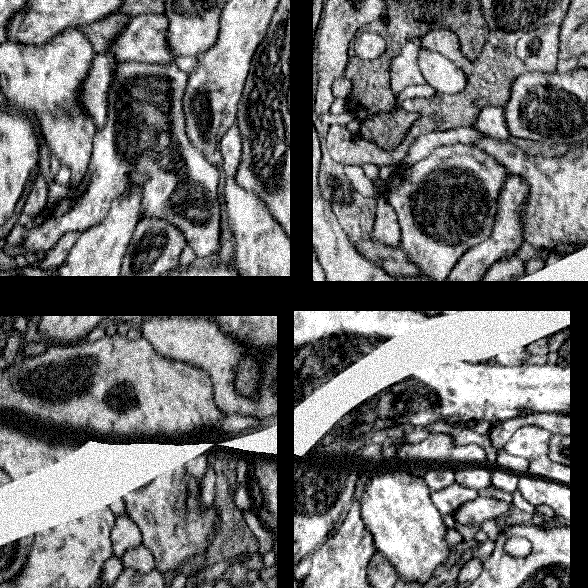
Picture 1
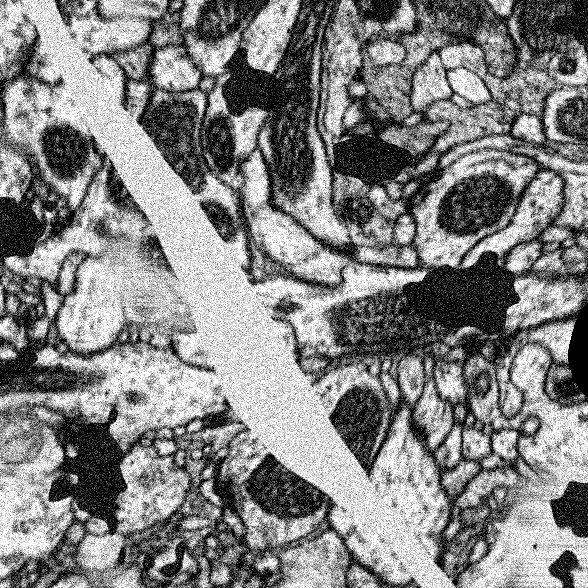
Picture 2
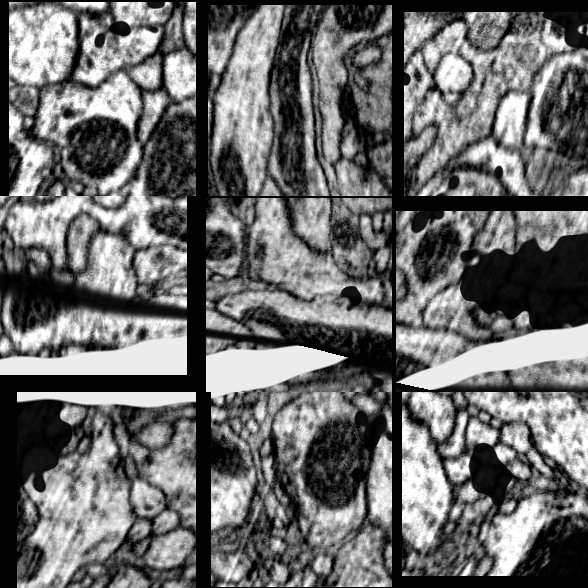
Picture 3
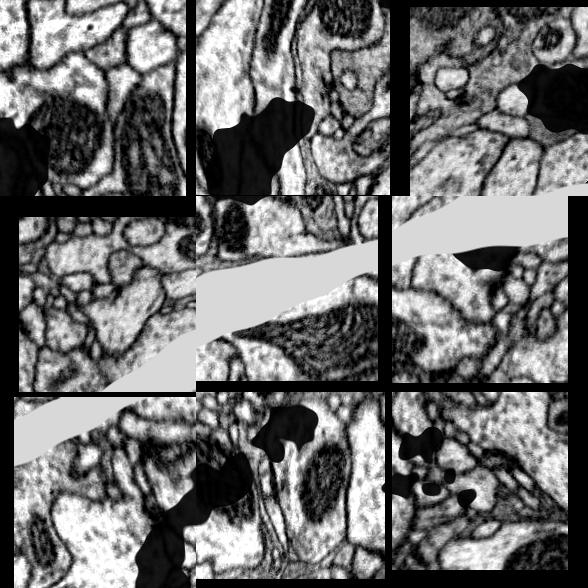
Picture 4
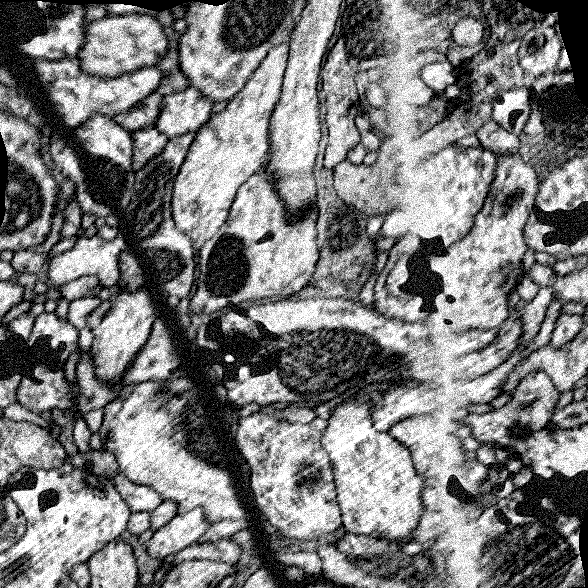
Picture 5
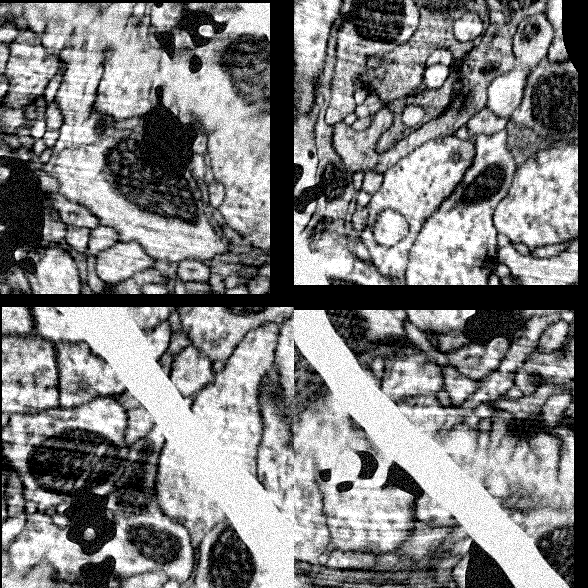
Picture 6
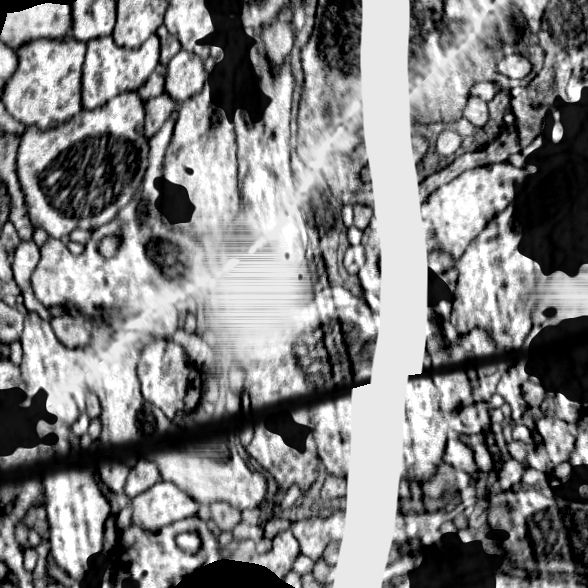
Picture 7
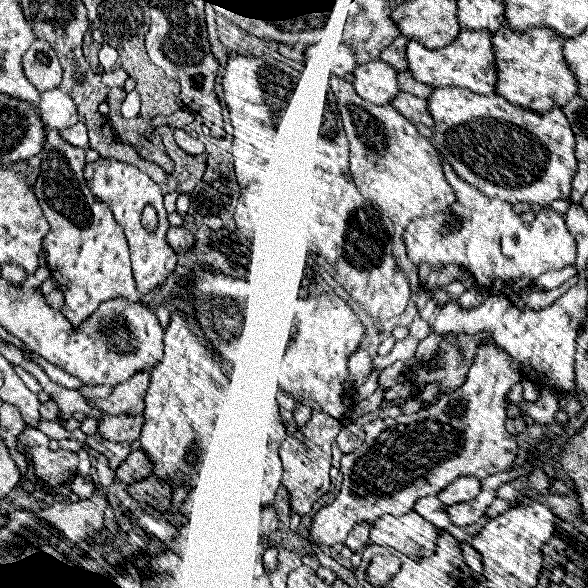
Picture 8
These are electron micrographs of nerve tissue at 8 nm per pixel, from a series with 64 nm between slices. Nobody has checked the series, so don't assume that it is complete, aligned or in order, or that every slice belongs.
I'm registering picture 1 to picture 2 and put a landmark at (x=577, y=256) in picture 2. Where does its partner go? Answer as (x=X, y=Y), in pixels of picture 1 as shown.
(x=541, y=351)

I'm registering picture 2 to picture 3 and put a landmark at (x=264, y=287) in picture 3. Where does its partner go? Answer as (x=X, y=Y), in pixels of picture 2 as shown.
(x=280, y=271)

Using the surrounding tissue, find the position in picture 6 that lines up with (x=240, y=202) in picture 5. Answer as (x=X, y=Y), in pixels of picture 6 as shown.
(x=261, y=470)

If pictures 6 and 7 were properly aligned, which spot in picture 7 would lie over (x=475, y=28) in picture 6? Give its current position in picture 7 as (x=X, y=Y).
(x=523, y=68)

